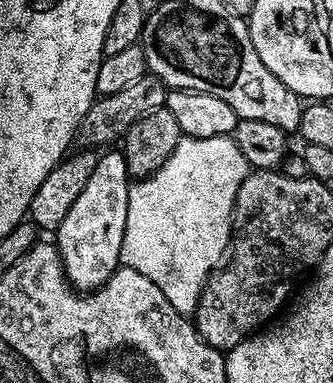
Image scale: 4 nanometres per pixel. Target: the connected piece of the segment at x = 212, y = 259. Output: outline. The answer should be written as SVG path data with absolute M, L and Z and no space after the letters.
M181 137L156 174L133 181L128 187L121 263L158 284L179 314L195 315L206 280L229 253L232 209L245 173L244 157L231 137Z

